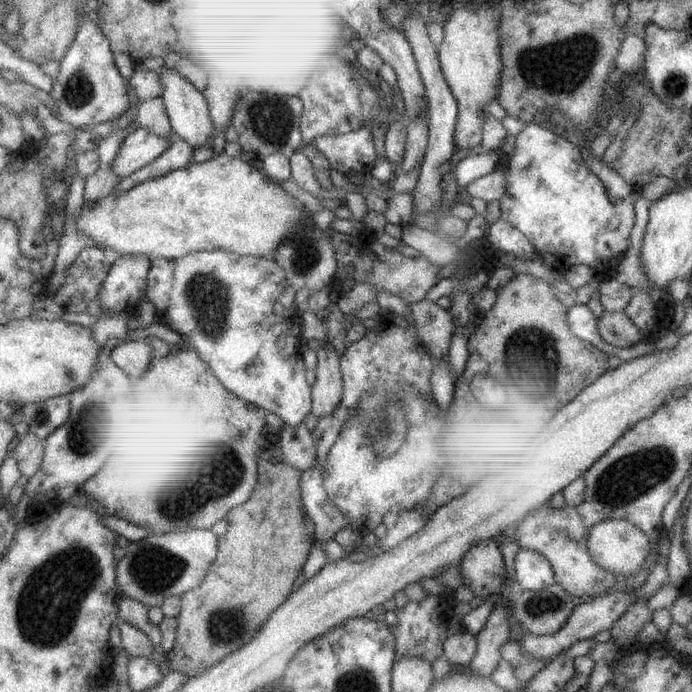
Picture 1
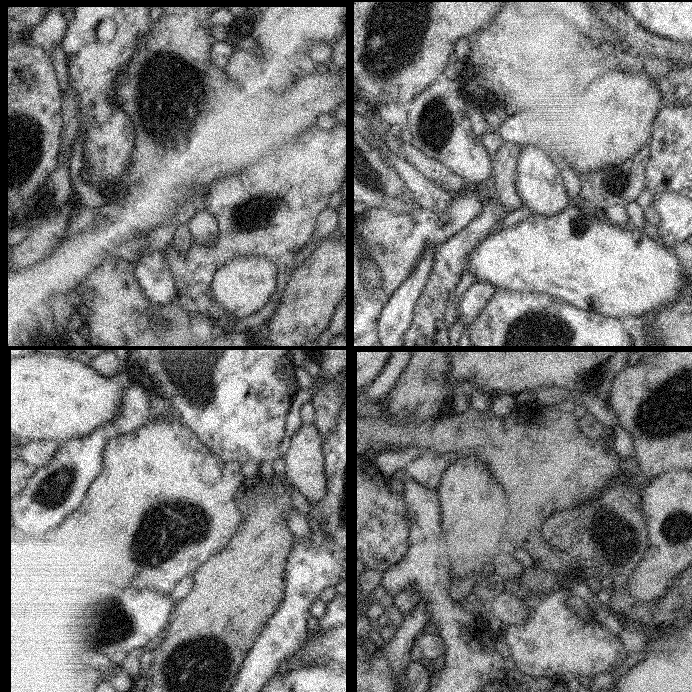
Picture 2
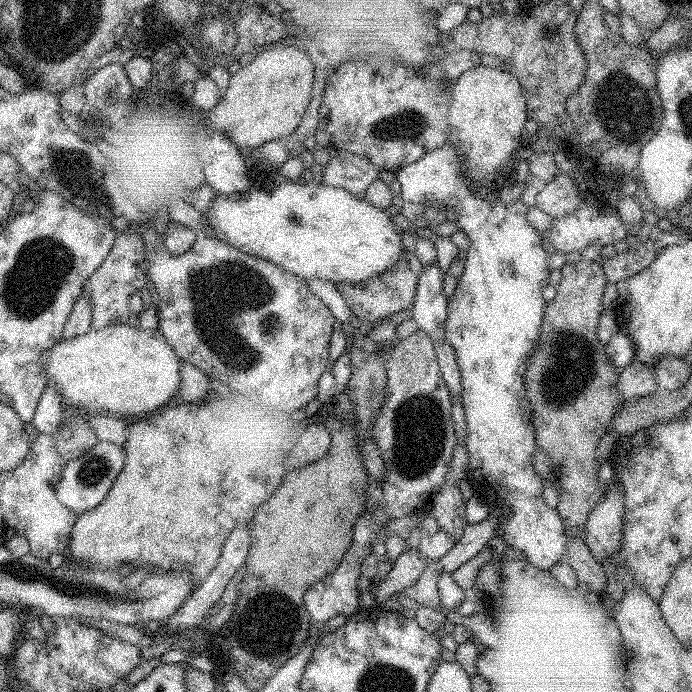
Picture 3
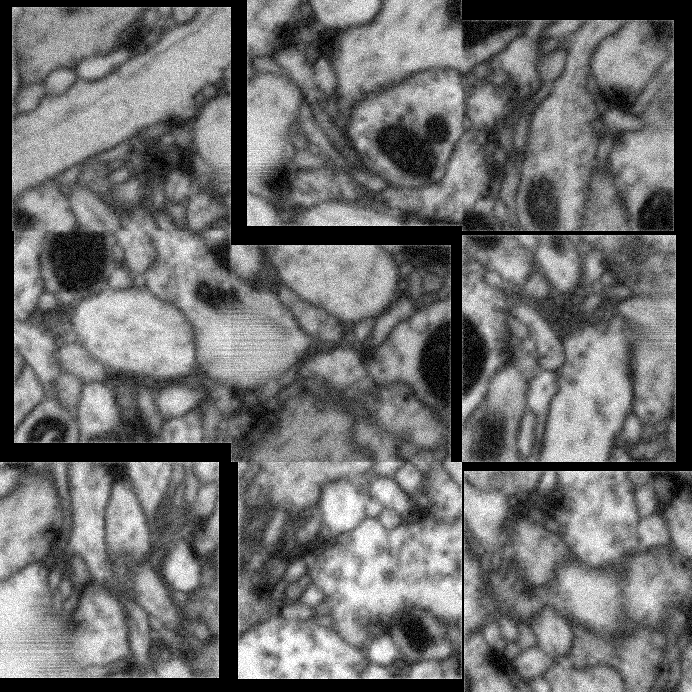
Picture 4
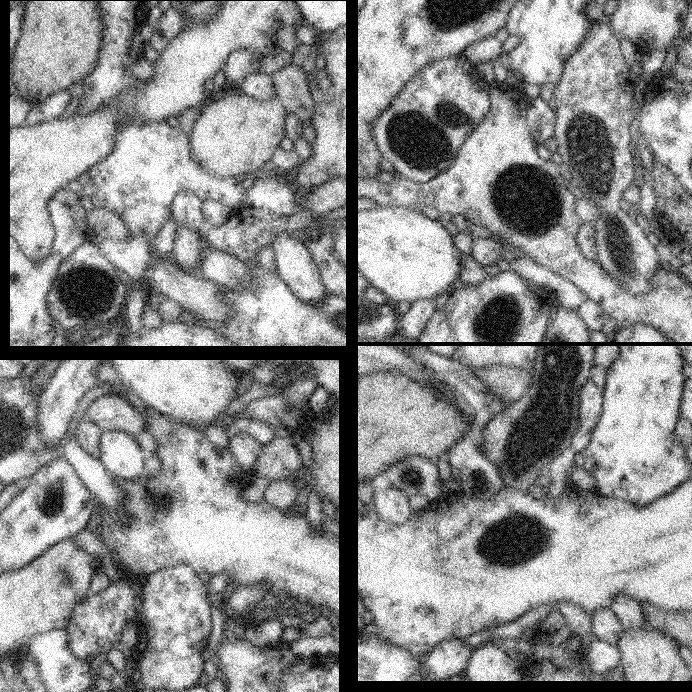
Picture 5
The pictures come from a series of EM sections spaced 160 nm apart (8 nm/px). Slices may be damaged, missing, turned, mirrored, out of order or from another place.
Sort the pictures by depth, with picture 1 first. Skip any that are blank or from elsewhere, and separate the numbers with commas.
1, 2, 3, 4, 5

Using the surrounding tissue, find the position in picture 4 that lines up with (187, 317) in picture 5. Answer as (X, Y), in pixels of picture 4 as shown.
(171, 292)

